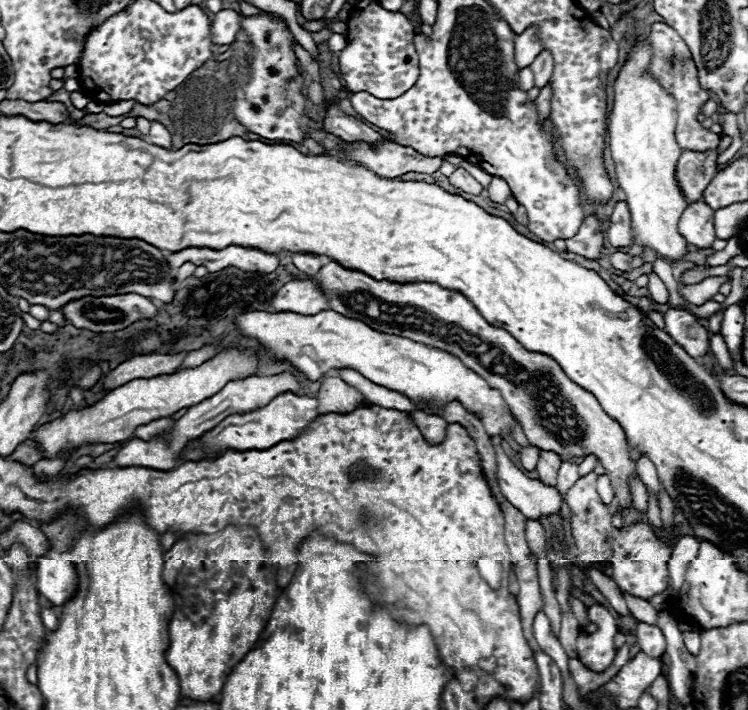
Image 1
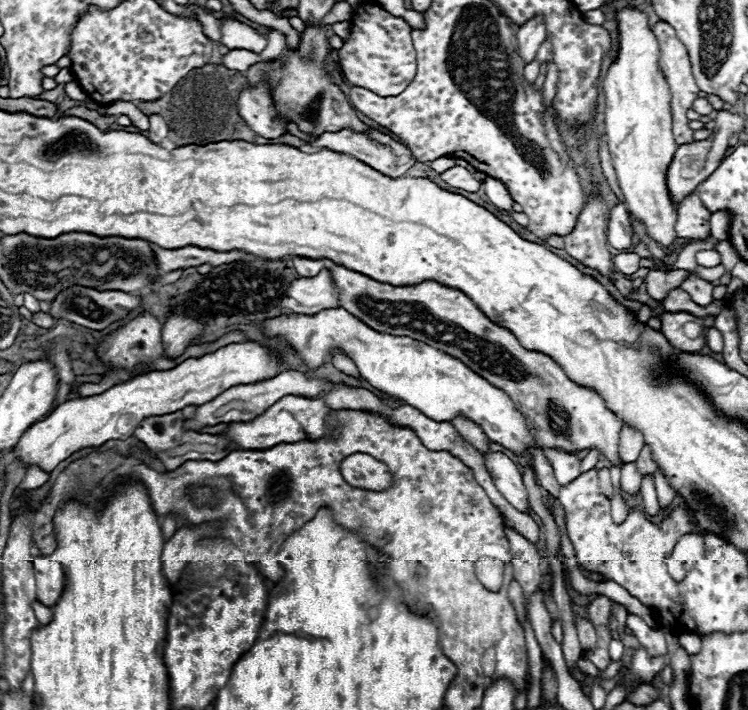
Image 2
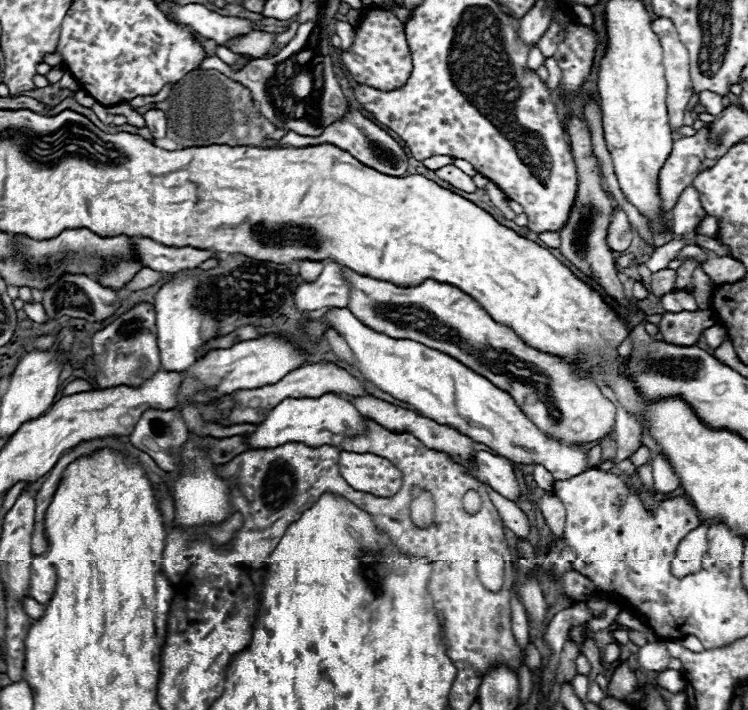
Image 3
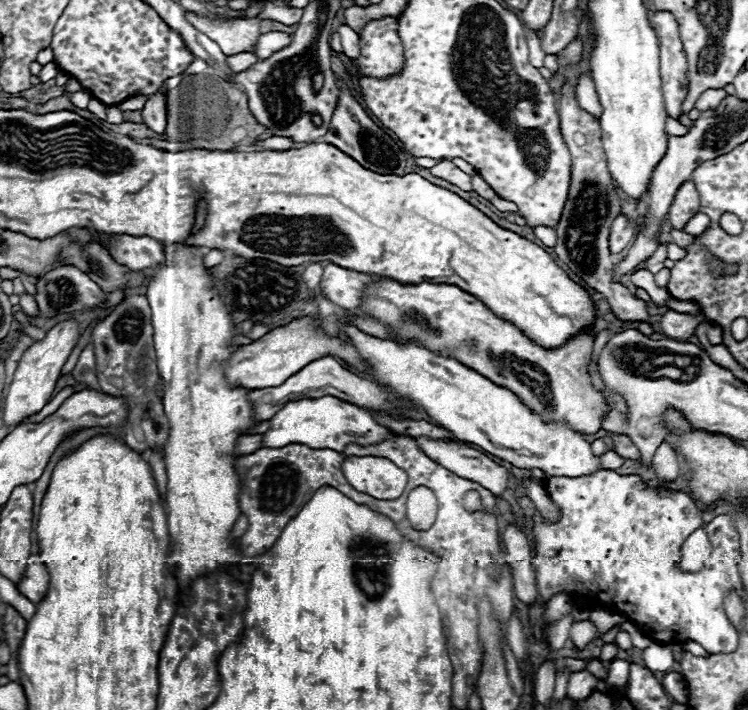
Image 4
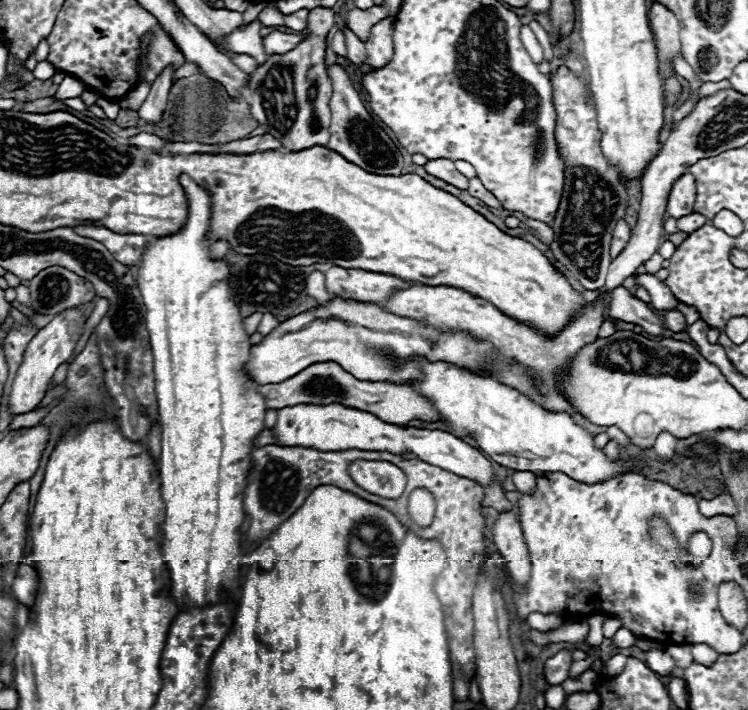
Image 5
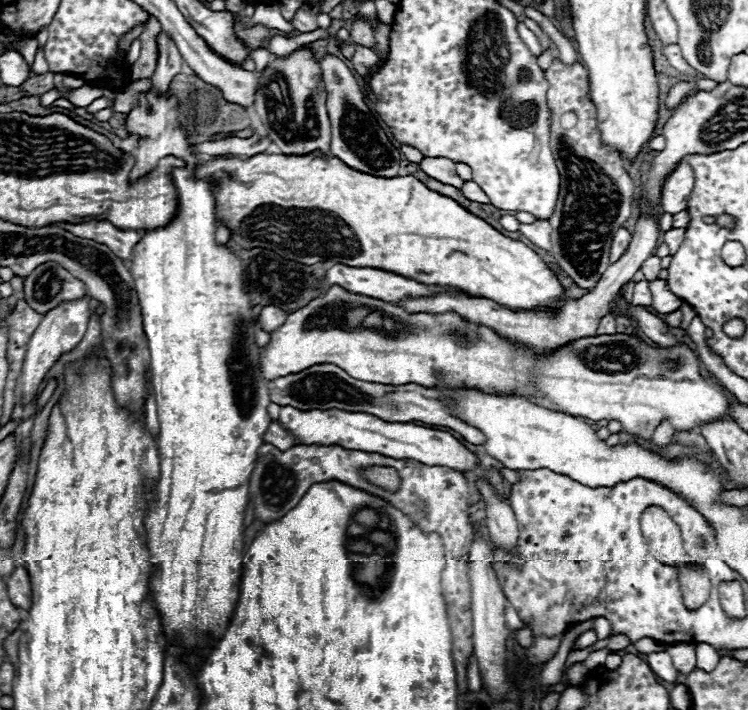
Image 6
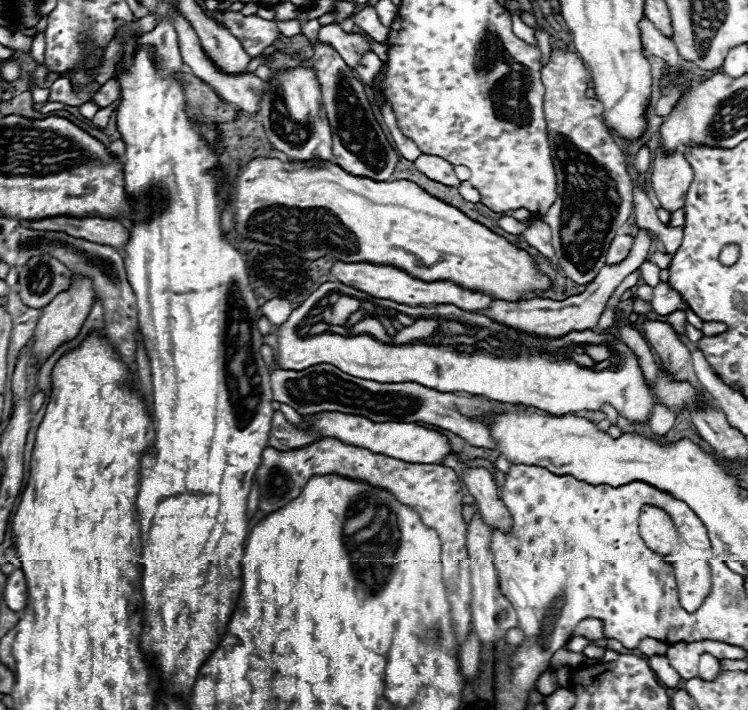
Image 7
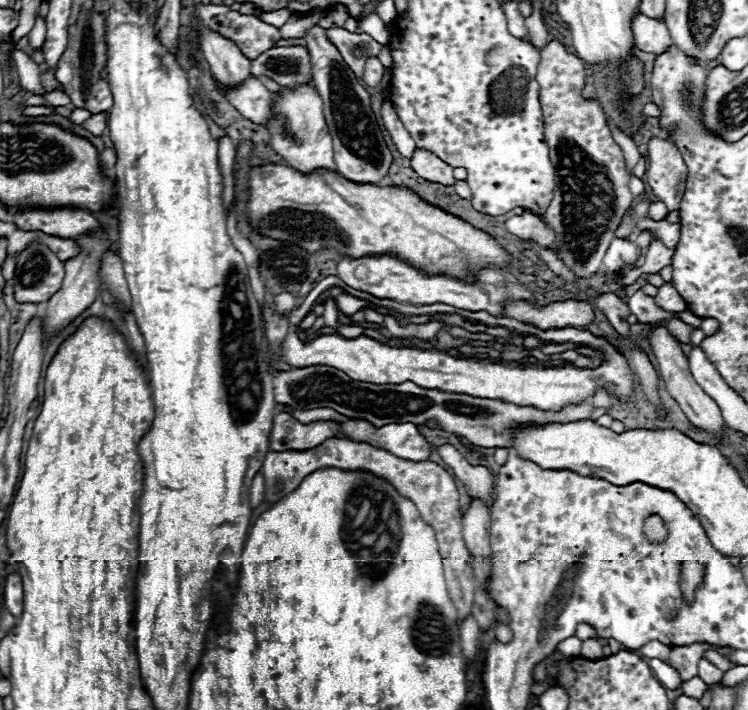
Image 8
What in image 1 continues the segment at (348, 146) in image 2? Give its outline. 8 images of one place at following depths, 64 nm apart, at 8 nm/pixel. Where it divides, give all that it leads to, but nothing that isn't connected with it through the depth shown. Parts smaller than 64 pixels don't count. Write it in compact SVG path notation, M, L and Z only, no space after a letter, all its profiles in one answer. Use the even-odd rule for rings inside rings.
M386 142L382 148L370 148L366 144L352 144L354 150L350 152L350 158L358 160L372 172L384 178L396 178L404 172L422 172L422 174L434 174L442 166L442 158L428 158L418 154L412 148Z

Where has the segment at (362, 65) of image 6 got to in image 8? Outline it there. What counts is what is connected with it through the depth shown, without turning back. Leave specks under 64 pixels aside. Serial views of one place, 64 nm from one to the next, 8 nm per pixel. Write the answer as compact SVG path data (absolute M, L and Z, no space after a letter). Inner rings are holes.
M372 56L372 58L366 60L362 82L370 88L376 88L384 80L384 74L386 74L386 68L380 64L380 60L376 56Z

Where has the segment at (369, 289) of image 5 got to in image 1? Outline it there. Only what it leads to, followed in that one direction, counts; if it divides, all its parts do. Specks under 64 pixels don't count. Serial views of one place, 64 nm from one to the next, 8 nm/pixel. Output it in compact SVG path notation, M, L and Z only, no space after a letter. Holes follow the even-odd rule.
M292 280L284 284L272 296L270 306L276 312L294 312L302 316L310 316L328 308L324 294L310 280L302 280L302 282Z

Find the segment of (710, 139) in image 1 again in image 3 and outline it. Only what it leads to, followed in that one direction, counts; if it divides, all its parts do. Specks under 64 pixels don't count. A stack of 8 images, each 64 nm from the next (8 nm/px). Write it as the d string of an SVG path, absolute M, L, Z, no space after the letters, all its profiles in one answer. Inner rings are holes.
M656 18L652 22L652 30L660 38L662 50L664 50L664 74L668 82L668 116L672 130L682 128L684 108L690 104L694 90L690 80L690 64L688 64L688 50L678 38L678 32L670 20Z

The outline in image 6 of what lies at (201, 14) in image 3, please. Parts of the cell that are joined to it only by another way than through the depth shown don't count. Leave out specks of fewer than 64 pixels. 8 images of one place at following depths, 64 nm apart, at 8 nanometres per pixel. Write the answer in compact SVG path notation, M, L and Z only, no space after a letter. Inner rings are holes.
M244 44L244 48L246 48L248 56L256 62L256 70L258 70L258 72L262 72L262 70L268 66L268 60L272 60L272 54L270 54L266 48L256 48L256 50L252 50L252 48L248 48L246 44Z

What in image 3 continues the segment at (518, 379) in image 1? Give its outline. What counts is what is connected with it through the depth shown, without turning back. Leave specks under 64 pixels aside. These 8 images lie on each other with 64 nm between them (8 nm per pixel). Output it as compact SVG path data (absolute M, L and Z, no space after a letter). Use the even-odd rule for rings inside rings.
M346 266L340 270L350 284L348 310L362 324L388 336L420 340L422 344L460 360L476 374L506 390L520 410L548 436L566 444L600 444L614 432L616 406L604 398L592 380L578 378L560 358L526 346L512 328L494 322L484 308L460 288L436 280L424 280L418 286L402 288L356 274Z

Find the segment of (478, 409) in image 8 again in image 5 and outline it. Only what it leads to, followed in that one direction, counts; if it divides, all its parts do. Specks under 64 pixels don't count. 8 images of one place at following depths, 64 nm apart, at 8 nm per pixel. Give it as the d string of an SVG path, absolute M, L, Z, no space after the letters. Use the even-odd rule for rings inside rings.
M316 362L298 372L296 376L280 382L280 384L268 384L260 388L260 394L266 400L266 410L270 408L284 408L288 404L344 404L350 408L358 408L364 412L370 412L378 416L384 422L390 424L408 424L414 418L420 420L438 420L438 412L432 408L428 400L424 400L420 394L416 394L408 386L400 386L394 382L368 382L358 380L350 372L346 372L336 362Z

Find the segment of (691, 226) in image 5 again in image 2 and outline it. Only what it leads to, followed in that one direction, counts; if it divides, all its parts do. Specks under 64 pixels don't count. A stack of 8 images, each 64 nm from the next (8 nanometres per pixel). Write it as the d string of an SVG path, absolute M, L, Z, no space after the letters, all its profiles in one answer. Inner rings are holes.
M726 210L714 212L712 218L710 218L710 234L712 234L712 238L716 238L716 240L728 240L730 220L732 220L730 212L726 212Z

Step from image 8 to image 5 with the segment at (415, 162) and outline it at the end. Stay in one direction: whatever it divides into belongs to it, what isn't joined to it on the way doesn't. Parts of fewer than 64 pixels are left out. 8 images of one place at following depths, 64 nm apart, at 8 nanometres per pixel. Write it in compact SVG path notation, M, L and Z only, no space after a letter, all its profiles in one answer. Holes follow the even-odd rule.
M438 158L438 160L430 160L426 166L426 172L456 186L456 188L468 188L468 178L464 174L460 174L456 168L454 168L454 162L448 160L448 158Z

